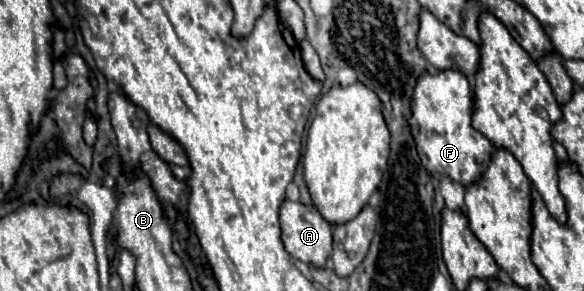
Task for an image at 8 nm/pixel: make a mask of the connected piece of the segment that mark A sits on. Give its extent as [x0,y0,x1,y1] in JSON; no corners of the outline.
[278,200,332,268]

